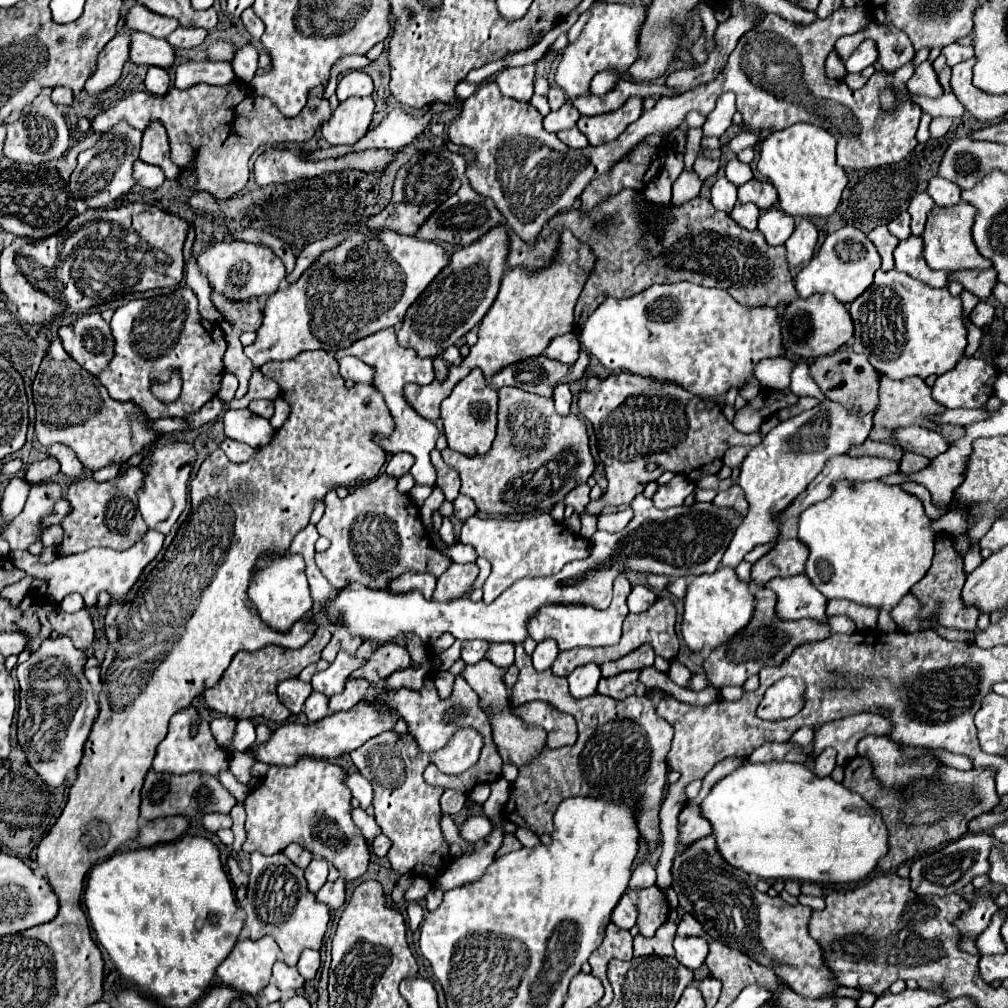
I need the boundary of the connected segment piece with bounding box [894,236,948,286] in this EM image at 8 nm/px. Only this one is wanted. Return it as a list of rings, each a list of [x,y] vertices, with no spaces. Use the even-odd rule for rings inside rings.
[[[910,236],[910,240],[904,240],[894,250],[896,270],[926,282],[930,286],[948,286],[948,274],[944,270],[932,270],[928,268],[926,260],[922,260],[922,238]]]

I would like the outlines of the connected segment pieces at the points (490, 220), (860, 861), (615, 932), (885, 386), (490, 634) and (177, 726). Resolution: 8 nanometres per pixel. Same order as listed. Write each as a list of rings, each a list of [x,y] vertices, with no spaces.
[[[464,182],[462,188],[454,196],[450,196],[446,200],[446,204],[442,204],[442,208],[438,208],[438,212],[434,212],[434,216],[430,216],[430,220],[426,220],[426,224],[422,226],[422,232],[418,232],[416,238],[468,246],[468,244],[476,242],[478,238],[482,238],[488,230],[492,230],[500,224],[506,224],[506,220],[500,214],[500,210],[496,208],[494,200],[480,196],[478,192],[472,190],[472,186],[468,182]]]
[[[742,762],[732,774],[724,776],[722,780],[718,780],[710,794],[704,798],[704,802],[700,804],[700,814],[706,816],[706,820],[710,820],[710,826],[712,826],[712,836],[716,838],[716,846],[718,846],[718,852],[720,856],[734,868],[740,868],[748,874],[756,874],[760,876],[762,880],[768,880],[768,878],[790,878],[790,880],[798,880],[798,882],[818,882],[818,884],[826,884],[826,882],[836,882],[836,884],[842,884],[842,882],[856,882],[856,880],[862,880],[866,878],[878,864],[878,860],[882,856],[886,856],[888,852],[888,844],[886,844],[886,826],[882,822],[882,816],[878,810],[874,810],[870,804],[866,804],[864,798],[860,798],[858,794],[846,790],[842,784],[834,782],[830,776],[828,778],[818,778],[808,766],[804,764],[794,764],[794,762]]]
[[[608,924],[604,942],[600,944],[600,948],[596,948],[596,952],[588,960],[592,966],[592,974],[596,978],[600,978],[600,982],[604,984],[604,996],[600,1000],[600,1006],[608,1006],[612,1002],[612,988],[606,978],[606,966],[612,958],[616,958],[616,960],[632,958],[632,936],[628,930],[620,930],[618,926]]]
[[[888,376],[880,378],[880,398],[882,398],[882,408],[878,408],[878,412],[874,414],[874,430],[870,434],[872,440],[880,440],[880,442],[888,442],[894,444],[896,442],[890,438],[890,430],[896,426],[906,426],[906,424],[922,424],[926,428],[934,428],[934,424],[926,424],[926,416],[930,416],[930,412],[944,412],[946,408],[938,408],[938,404],[934,404],[932,396],[930,396],[930,386],[926,386],[926,382],[922,378],[902,378],[902,380],[894,380]]]
[[[638,494],[630,506],[634,510],[634,520],[618,534],[608,534],[602,530],[594,532],[590,538],[590,542],[594,540],[594,552],[586,560],[574,560],[552,576],[522,578],[504,590],[492,604],[472,602],[470,596],[436,602],[426,600],[418,590],[392,594],[388,590],[372,590],[362,584],[350,584],[340,590],[336,600],[326,602],[322,608],[328,612],[328,620],[332,624],[344,626],[360,638],[390,640],[410,632],[428,644],[450,632],[456,640],[478,638],[486,642],[518,644],[526,638],[526,620],[534,616],[542,604],[592,604],[600,610],[608,608],[612,600],[612,580],[618,572],[664,574],[670,578],[714,572],[732,540],[734,530],[742,522],[734,516],[734,512],[714,508],[712,502],[658,510],[652,506],[650,498]]]
[[[188,708],[184,712],[178,712],[172,722],[170,722],[170,730],[168,736],[160,742],[156,756],[154,756],[154,770],[158,772],[170,772],[170,774],[188,774],[188,772],[204,772],[204,774],[212,774],[218,776],[220,770],[228,768],[230,756],[224,748],[220,748],[210,732],[208,722],[200,722],[200,732],[198,736],[190,736],[190,724],[192,720],[198,716],[196,708]]]

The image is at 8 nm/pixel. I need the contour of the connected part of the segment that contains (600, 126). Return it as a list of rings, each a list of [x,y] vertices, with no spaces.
[[[630,98],[622,108],[614,112],[600,116],[580,116],[576,126],[592,146],[598,146],[602,142],[616,140],[626,130],[626,126],[630,126],[640,118],[640,114],[642,114],[642,100]]]

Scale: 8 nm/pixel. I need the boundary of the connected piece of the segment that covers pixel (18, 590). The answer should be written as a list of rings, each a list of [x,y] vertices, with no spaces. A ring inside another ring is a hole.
[[[30,576],[24,577],[17,583],[8,585],[2,590],[1,597],[8,599],[12,606],[18,607],[22,599],[26,596],[30,589],[30,584],[35,580]]]

